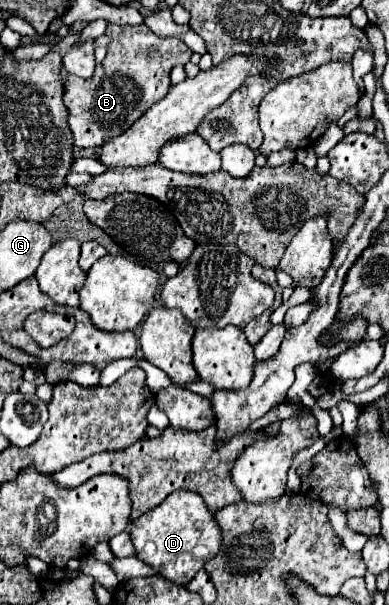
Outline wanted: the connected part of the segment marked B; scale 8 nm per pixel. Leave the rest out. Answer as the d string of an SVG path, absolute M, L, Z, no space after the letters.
M109 25L111 43L107 57L95 67L91 79L69 75L65 81L65 107L69 111L69 129L73 143L81 149L97 149L109 137L123 133L133 125L155 101L169 93L169 73L175 65L185 65L191 51L177 37L157 37L147 25Z

